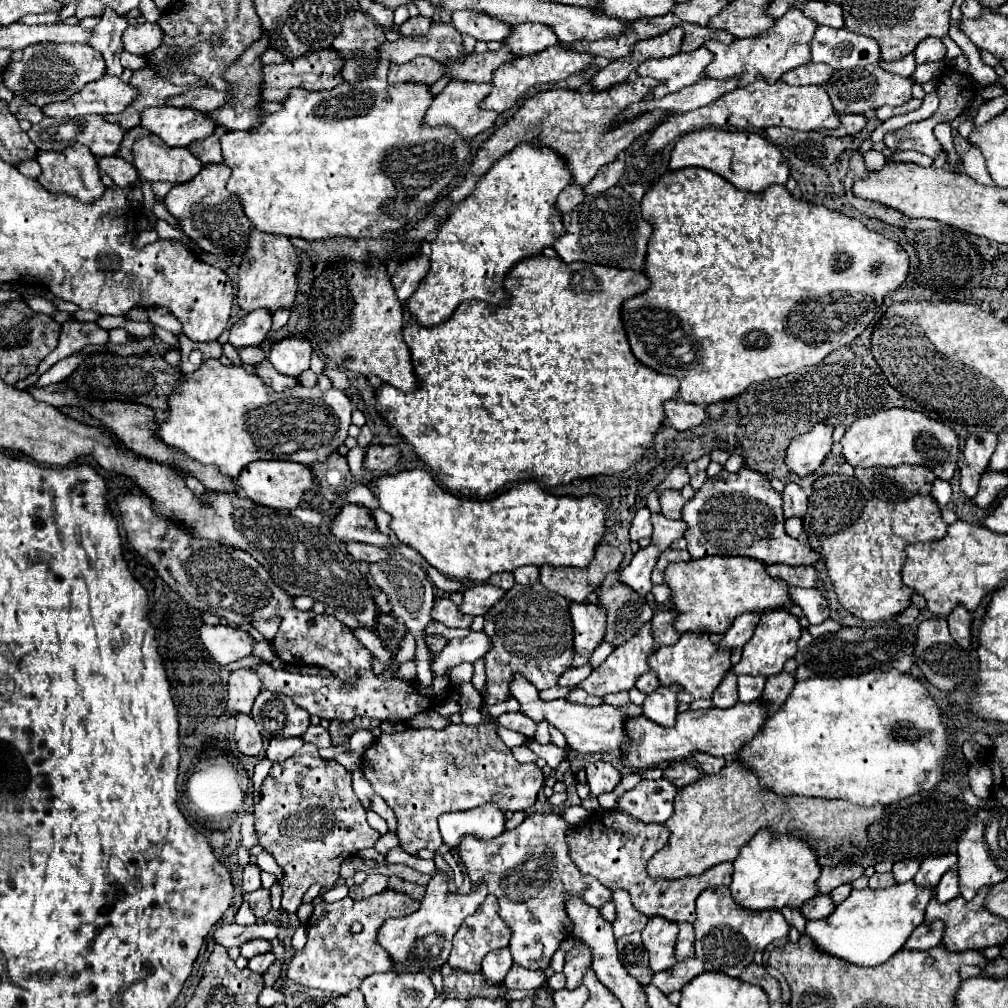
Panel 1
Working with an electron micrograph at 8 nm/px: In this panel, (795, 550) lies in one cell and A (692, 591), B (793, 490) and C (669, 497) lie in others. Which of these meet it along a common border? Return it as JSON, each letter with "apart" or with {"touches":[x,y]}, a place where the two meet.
{"A":{"touches":[732,555]},"B":{"touches":[782,507]},"C":{"touches":[683,505]}}

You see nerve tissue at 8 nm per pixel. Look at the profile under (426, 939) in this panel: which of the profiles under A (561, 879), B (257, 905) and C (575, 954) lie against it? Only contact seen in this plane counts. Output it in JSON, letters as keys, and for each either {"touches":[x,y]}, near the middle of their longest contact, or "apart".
{"A":{"touches":[483,882]},"B":"apart","C":"apart"}

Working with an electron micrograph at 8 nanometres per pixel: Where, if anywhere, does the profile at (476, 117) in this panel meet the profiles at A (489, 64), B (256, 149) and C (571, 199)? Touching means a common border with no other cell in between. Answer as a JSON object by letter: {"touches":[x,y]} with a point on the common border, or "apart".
{"A":{"touches":[470,80]},"B":{"touches":[442,125]},"C":"apart"}

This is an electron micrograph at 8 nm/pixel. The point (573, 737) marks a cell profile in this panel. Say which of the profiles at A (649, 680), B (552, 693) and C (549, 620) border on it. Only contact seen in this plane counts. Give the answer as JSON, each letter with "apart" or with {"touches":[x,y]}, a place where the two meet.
{"A":"apart","B":{"touches":[548,701]},"C":{"touches":[522,678]}}

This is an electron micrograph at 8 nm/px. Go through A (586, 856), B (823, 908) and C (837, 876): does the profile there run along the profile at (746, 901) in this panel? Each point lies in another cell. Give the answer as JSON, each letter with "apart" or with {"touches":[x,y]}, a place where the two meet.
{"A":{"touches":[732,873]},"B":{"touches":[809,899]},"C":{"touches":[816,880]}}

